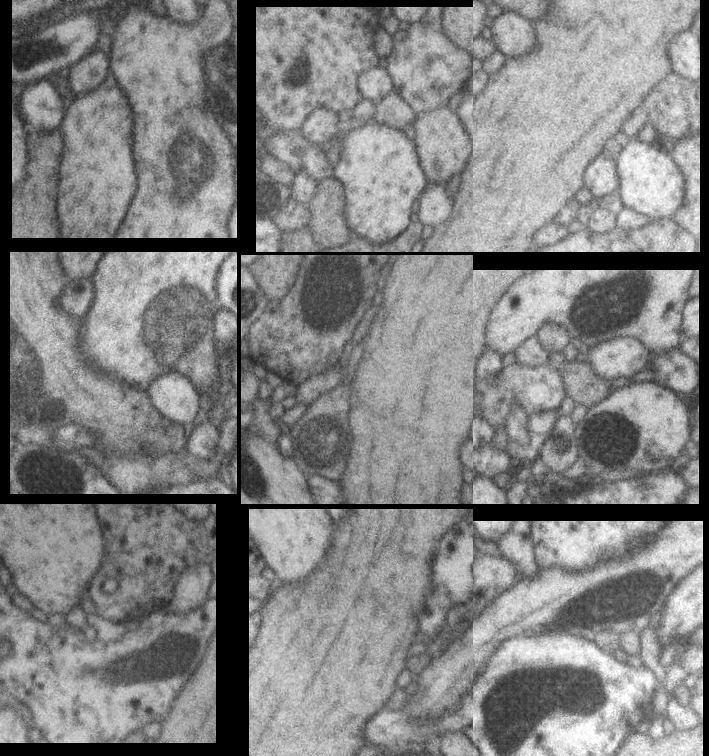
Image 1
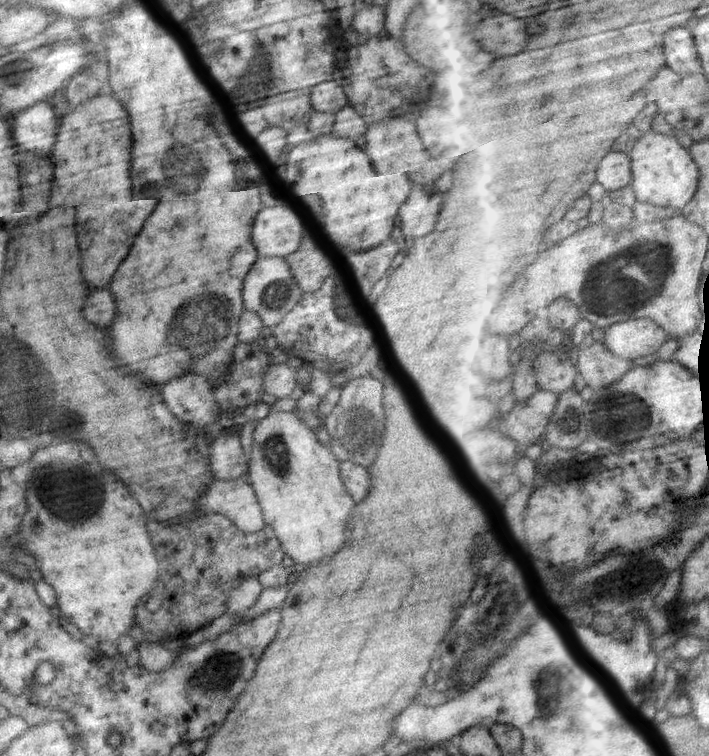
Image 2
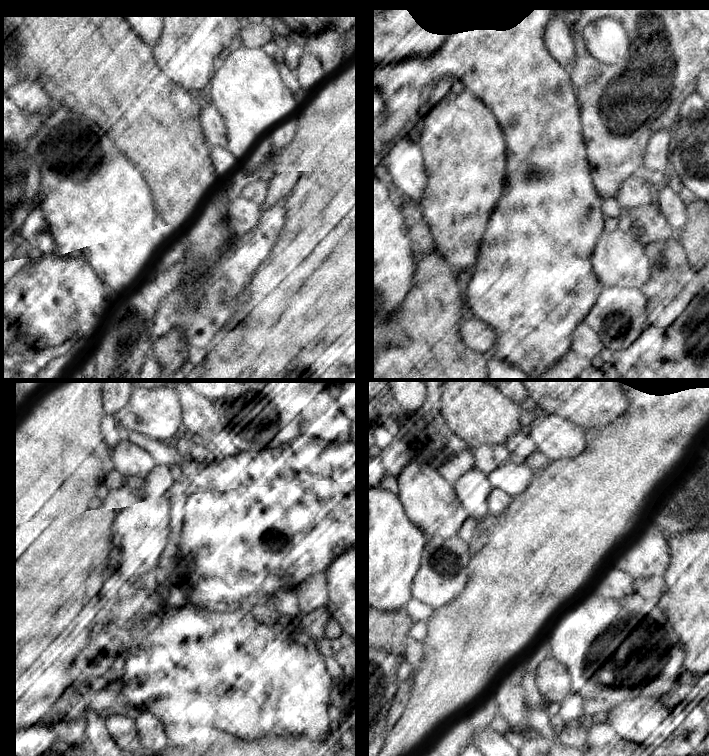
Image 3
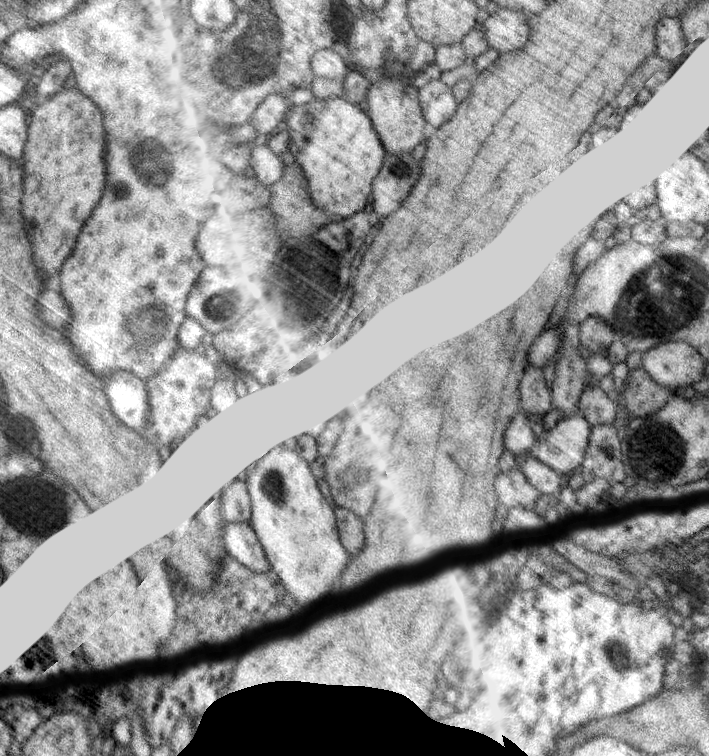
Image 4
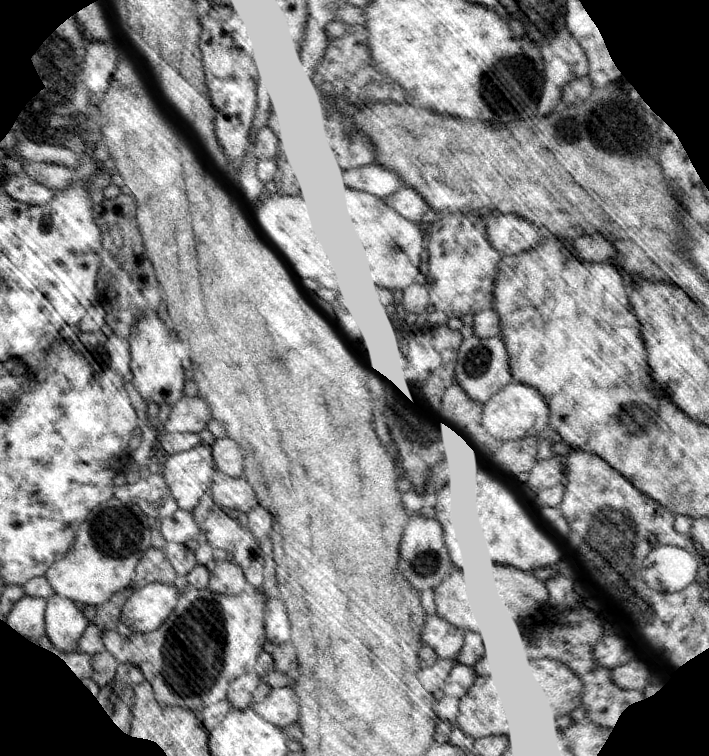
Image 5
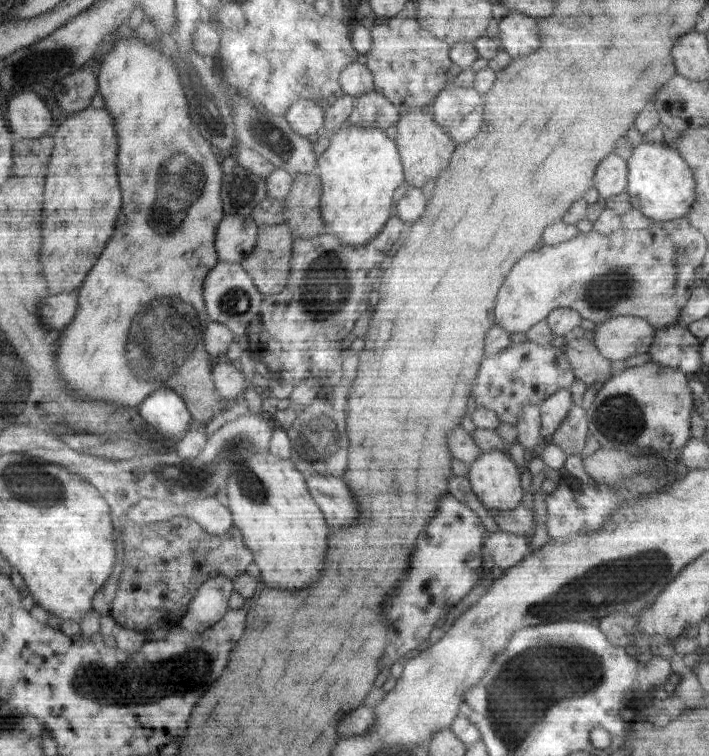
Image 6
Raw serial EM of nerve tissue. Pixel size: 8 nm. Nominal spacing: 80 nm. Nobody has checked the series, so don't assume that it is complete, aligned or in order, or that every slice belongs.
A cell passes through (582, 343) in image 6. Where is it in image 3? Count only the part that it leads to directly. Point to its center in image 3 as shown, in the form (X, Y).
(604, 746)

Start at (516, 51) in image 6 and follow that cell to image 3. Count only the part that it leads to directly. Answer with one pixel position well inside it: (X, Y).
(555, 438)

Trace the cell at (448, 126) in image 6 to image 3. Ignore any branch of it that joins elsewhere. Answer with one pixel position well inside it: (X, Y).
(473, 489)

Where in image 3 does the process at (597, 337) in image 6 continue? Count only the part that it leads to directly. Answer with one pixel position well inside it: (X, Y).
(646, 723)

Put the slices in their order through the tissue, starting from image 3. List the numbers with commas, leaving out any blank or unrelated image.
3, 5, 4, 2, 1, 6

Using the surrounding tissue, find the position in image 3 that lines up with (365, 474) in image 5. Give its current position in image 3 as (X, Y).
(432, 678)

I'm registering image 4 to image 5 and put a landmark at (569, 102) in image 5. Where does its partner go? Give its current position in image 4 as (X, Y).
(1, 453)

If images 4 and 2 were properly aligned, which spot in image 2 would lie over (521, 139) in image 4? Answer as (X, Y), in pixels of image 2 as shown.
(551, 140)

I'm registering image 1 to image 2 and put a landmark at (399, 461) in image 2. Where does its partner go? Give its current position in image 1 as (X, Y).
(362, 472)

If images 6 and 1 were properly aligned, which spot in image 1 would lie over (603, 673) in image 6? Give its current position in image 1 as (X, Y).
(597, 689)

